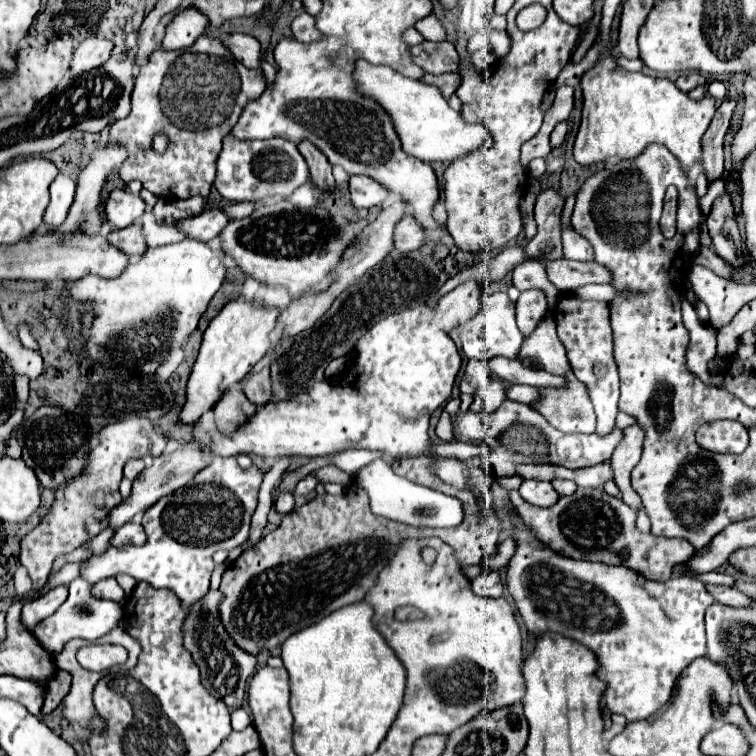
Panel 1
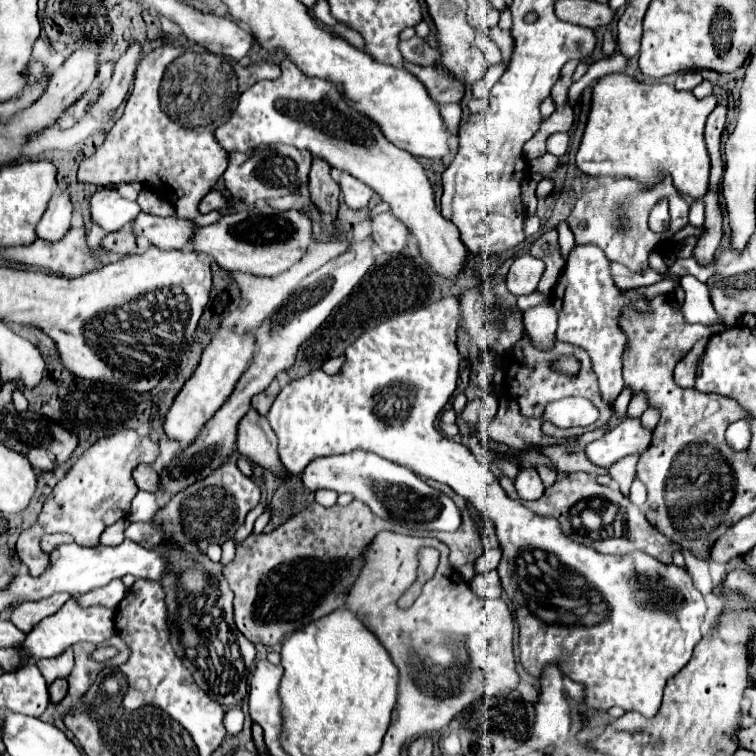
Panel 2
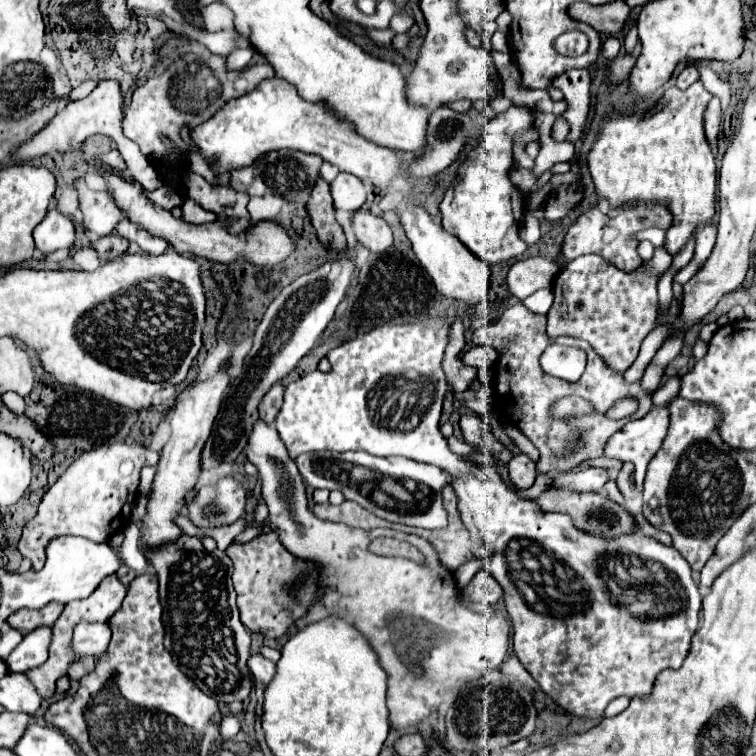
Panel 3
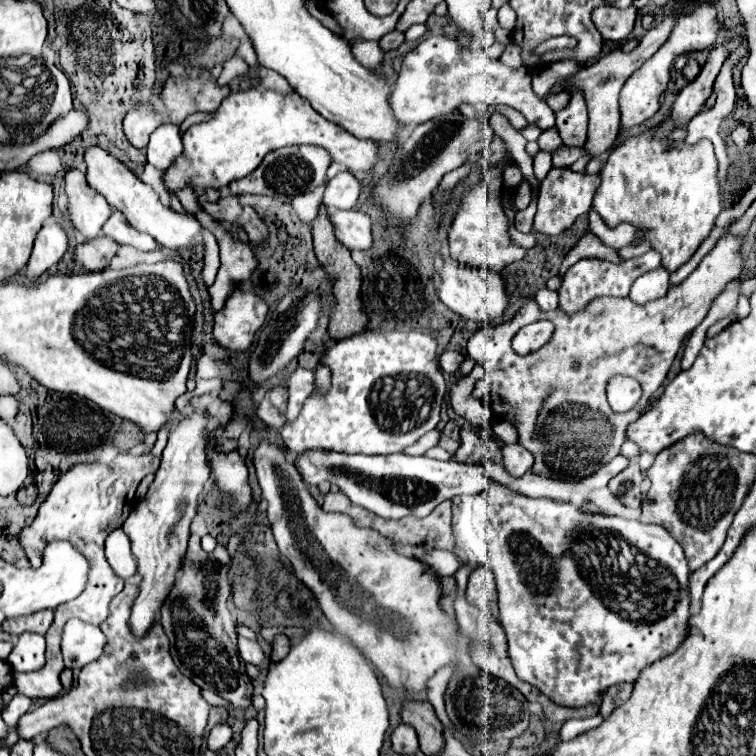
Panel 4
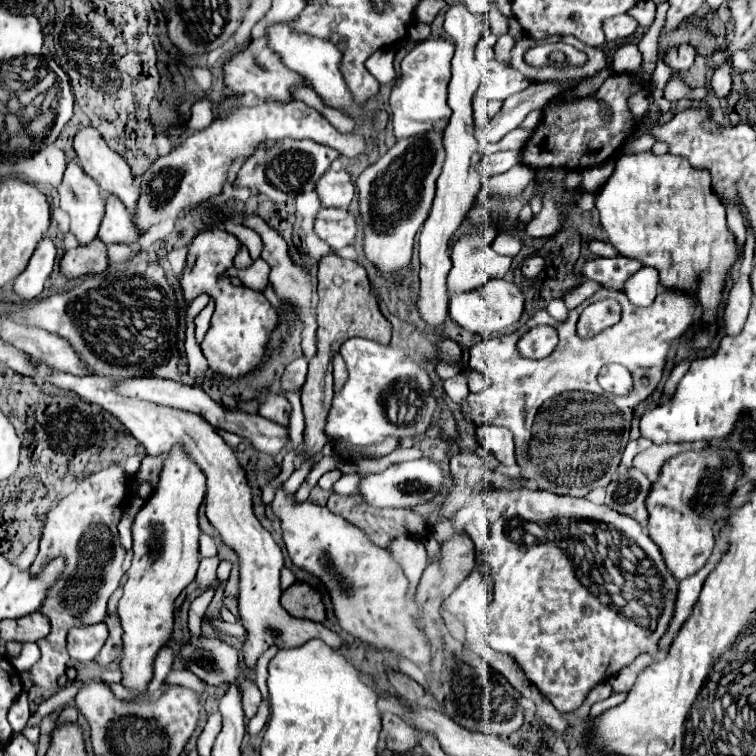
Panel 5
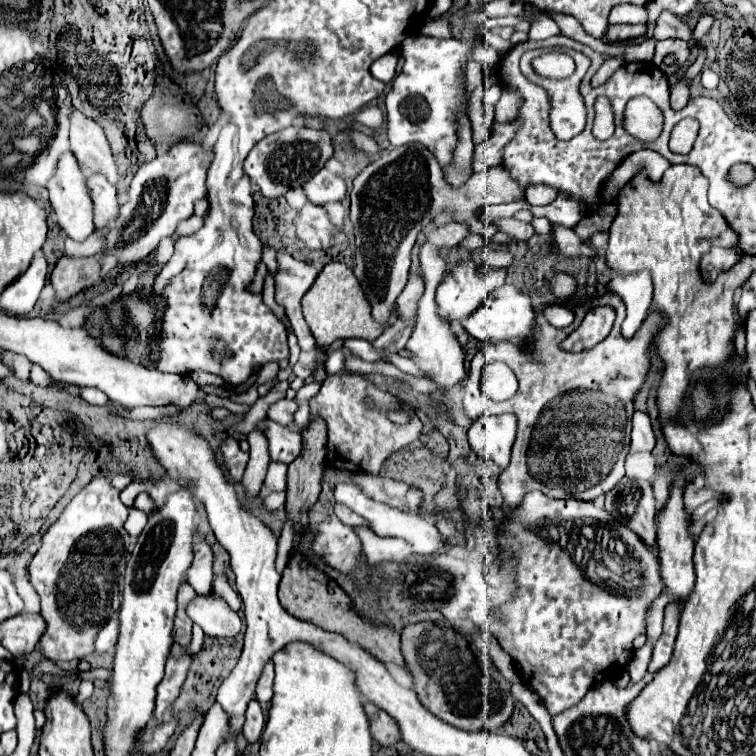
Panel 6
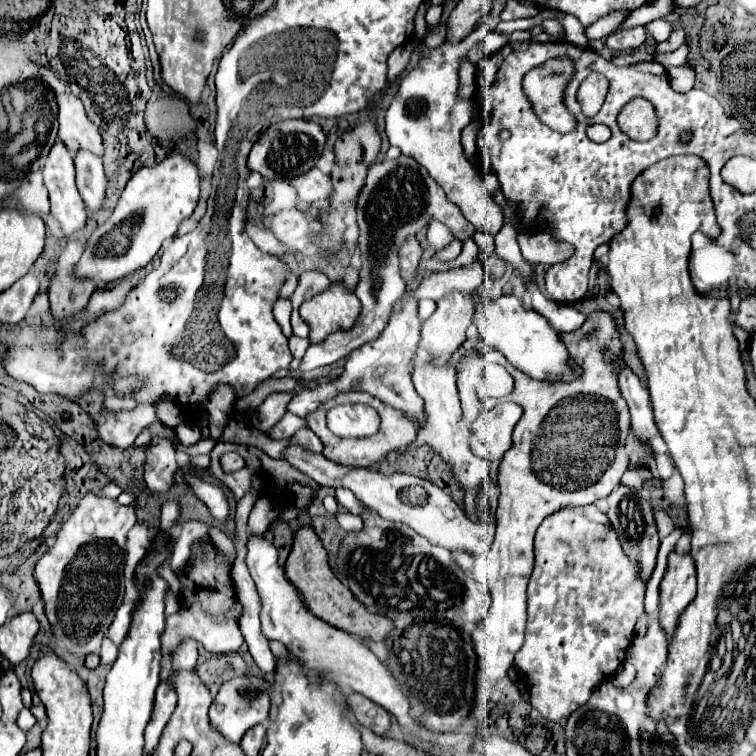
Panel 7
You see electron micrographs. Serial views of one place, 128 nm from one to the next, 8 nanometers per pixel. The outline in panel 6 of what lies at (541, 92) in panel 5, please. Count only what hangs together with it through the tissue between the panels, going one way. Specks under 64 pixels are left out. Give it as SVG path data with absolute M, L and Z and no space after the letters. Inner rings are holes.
M502 90L502 98L496 104L496 122L512 122L518 112L518 98L512 90Z

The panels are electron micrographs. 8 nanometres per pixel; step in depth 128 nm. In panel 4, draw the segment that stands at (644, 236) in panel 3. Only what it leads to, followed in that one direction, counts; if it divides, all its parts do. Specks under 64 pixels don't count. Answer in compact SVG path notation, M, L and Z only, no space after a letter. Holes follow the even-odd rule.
M594 210L588 212L588 226L590 226L590 230L592 230L600 240L604 240L610 248L622 248L622 246L626 246L626 244L632 244L632 242L642 234L638 228L634 228L634 226L630 226L630 224L620 224L620 226L616 226L616 228L608 228L608 226L604 224L604 220L602 220Z

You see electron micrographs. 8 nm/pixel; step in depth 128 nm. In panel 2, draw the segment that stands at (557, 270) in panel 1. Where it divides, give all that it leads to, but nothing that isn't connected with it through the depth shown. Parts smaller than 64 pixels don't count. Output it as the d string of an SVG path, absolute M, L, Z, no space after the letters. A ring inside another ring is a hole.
M612 264L612 276L618 286L624 288L640 288L640 286L650 286L660 282L664 276L652 268L646 268L644 272L632 272L624 268L622 264Z

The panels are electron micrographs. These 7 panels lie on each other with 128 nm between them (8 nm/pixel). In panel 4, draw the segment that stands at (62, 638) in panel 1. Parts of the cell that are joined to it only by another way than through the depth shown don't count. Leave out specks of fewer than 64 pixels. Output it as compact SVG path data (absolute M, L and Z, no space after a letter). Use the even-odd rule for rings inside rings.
M68 620L64 626L64 662L66 668L84 668L104 652L106 638L94 624L82 620ZM22 634L8 656L8 664L14 672L40 670L44 666L44 636Z

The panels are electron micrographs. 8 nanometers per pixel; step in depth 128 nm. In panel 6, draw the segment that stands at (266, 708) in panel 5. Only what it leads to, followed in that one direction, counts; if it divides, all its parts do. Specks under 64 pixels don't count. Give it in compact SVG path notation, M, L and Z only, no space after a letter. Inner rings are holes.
M268 660L268 664L264 666L264 672L258 680L258 688L256 688L256 698L260 702L272 700L272 680L274 680L274 664L272 664L272 660Z

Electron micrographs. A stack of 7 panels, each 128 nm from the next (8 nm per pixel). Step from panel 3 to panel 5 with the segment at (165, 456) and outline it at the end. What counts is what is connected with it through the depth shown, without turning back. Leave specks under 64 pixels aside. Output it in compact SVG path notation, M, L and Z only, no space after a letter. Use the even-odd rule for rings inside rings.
M172 448L160 482L142 510L136 514L134 534L134 558L126 572L126 584L122 586L122 598L118 602L118 616L122 624L122 686L138 692L136 700L144 698L148 684L154 678L154 660L158 650L170 640L174 630L174 600L180 592L194 582L198 568L198 508L206 494L206 478L202 470L188 458L184 448Z

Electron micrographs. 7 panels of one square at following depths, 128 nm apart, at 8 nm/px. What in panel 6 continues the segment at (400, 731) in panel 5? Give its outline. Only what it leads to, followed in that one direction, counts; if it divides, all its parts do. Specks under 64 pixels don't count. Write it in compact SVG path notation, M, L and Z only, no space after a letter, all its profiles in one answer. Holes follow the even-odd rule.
M364 702L364 712L368 716L370 734L374 740L378 740L382 746L392 746L400 740L400 730L392 716L388 716L384 710L380 710L372 702Z

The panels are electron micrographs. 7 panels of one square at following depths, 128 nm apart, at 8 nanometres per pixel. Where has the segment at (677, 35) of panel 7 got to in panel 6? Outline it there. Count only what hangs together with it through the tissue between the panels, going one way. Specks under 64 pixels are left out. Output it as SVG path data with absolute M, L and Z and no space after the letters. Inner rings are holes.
M662 40L656 44L652 62L662 68L666 74L674 74L690 56L690 46L684 40ZM666 56L674 56L674 62L666 62Z

